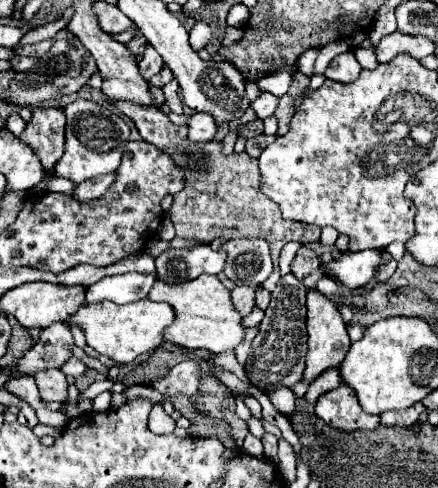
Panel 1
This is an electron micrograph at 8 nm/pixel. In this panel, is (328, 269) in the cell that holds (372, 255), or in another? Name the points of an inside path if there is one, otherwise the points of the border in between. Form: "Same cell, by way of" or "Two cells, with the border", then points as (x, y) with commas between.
Same cell, by way of (350, 265)

